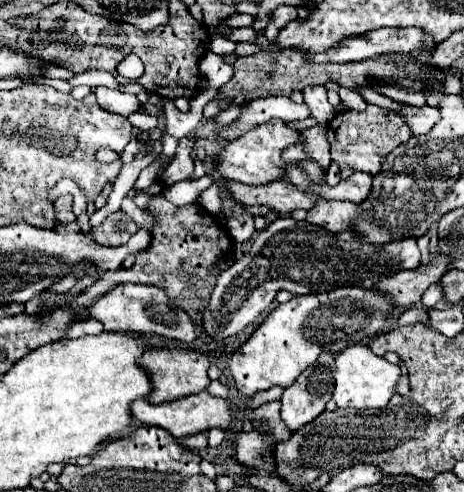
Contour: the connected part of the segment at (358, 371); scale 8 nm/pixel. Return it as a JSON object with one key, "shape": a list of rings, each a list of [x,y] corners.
{"shape":[[[352,345],[336,355],[336,381],[332,399],[338,407],[348,409],[382,409],[394,395],[394,385],[400,377],[400,367],[376,357],[368,345]]]}

